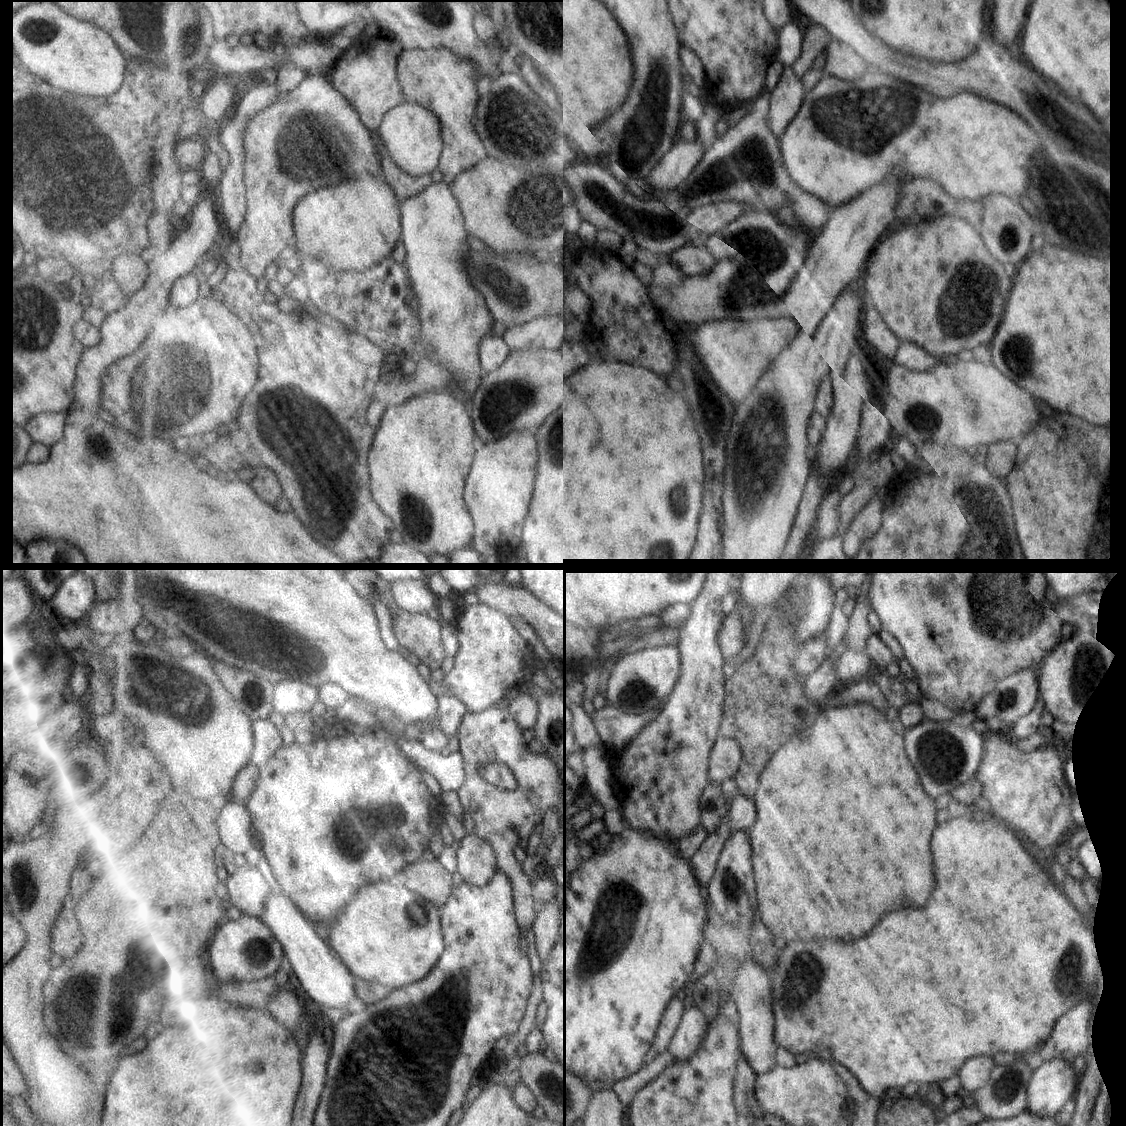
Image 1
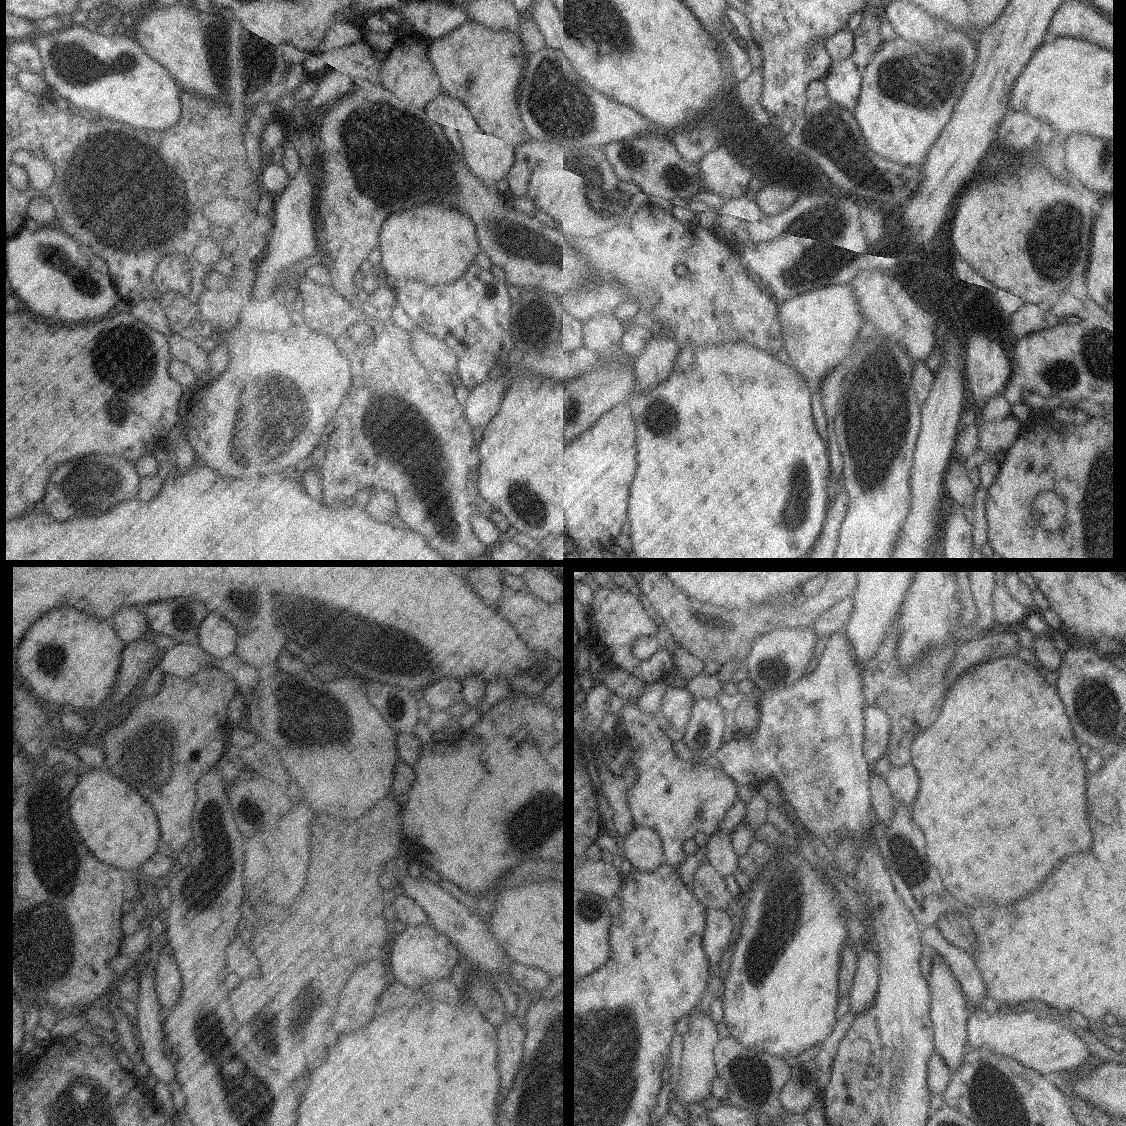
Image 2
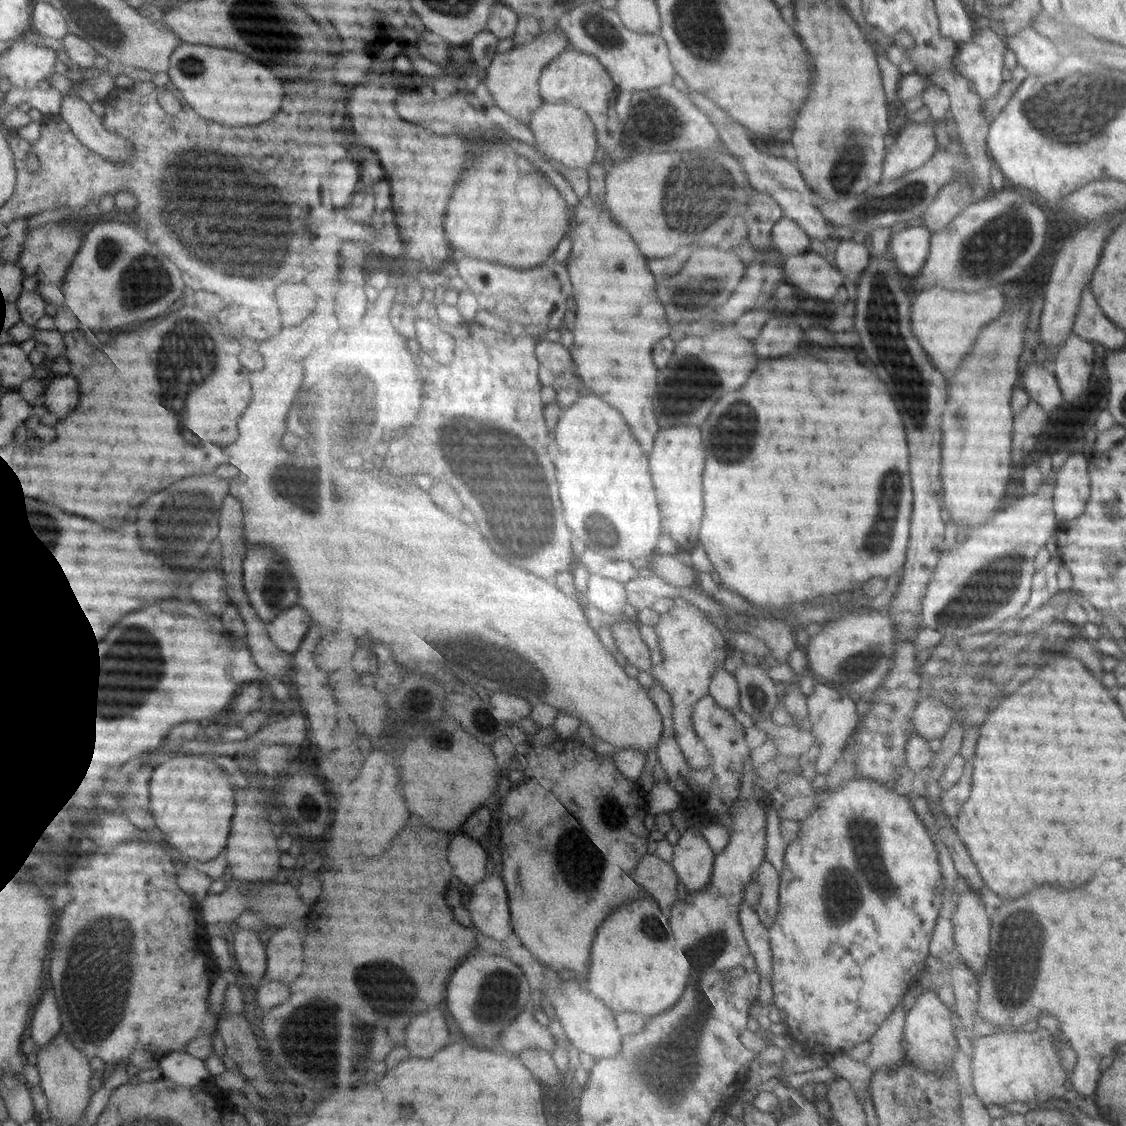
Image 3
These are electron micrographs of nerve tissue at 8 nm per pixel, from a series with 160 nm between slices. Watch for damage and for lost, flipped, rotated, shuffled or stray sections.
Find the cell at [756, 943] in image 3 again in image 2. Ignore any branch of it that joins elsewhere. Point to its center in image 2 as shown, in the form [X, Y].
[677, 798]

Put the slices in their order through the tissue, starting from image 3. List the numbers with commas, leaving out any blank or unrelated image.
3, 1, 2

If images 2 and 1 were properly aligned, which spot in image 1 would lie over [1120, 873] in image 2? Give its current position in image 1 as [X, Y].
[947, 941]

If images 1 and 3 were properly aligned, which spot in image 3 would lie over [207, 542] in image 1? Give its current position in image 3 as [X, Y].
[394, 562]

